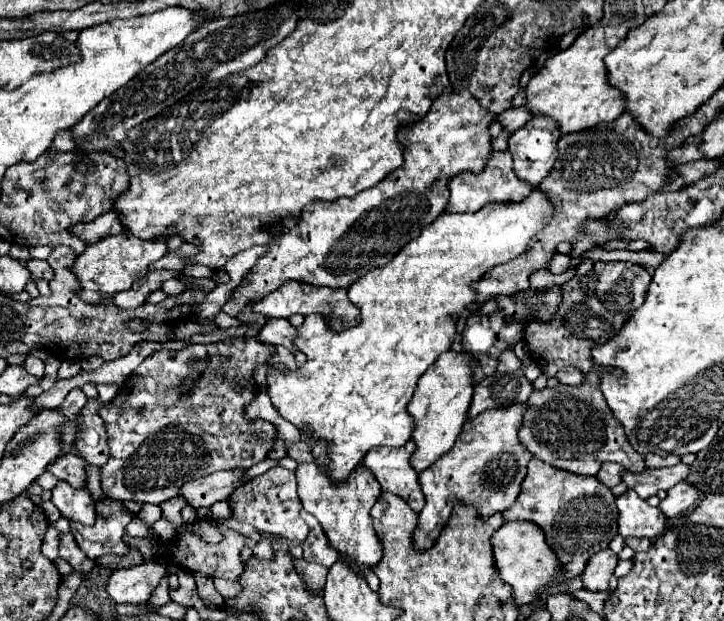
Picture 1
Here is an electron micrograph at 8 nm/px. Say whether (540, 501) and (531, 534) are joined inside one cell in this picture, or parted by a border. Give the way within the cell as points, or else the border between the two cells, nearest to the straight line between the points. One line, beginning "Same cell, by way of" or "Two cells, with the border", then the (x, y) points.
Two cells, with the border (506, 522), (528, 520), (542, 528), (548, 545), (551, 547), (551, 550), (554, 550), (556, 557), (558, 557), (563, 567), (560, 583)

